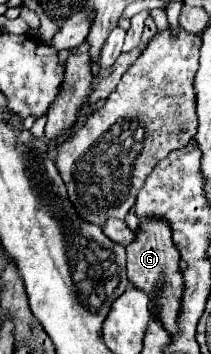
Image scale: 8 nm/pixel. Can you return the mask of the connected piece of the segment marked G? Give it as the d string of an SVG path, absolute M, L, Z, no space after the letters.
M143 220L135 242L127 246L127 276L131 284L149 296L149 310L159 318L169 334L175 334L175 320L179 314L179 296L183 290L183 272L179 268L179 252L171 244L171 230L163 220Z

